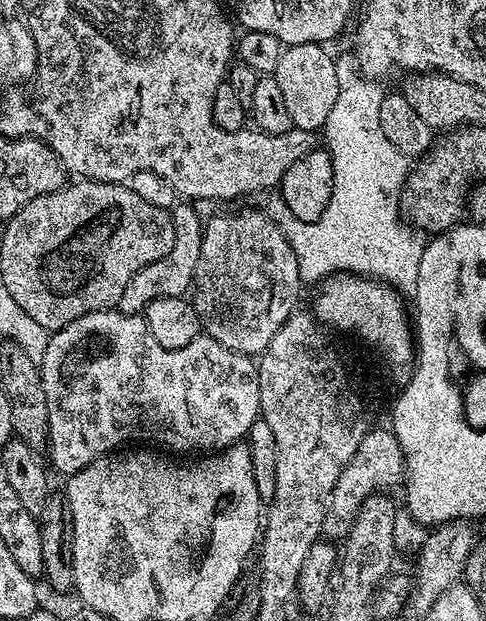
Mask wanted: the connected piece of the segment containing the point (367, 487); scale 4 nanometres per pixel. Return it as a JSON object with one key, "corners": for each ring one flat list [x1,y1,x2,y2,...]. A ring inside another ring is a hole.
{"corners":[[372,427,361,438,361,446,357,446,357,454,353,454,351,464,337,478,337,486,331,495,331,506,327,509,327,517,323,519,323,536,332,541,342,541,349,534,353,522,357,518,357,510,367,498,376,494,387,494,404,483,407,471,407,459,403,456,401,446,394,432,386,427]]}

